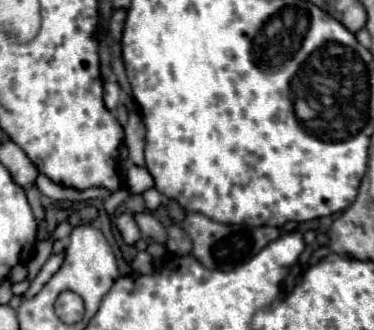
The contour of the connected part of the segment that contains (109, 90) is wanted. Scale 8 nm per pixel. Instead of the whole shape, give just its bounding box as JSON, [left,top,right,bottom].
[104,83,122,111]

